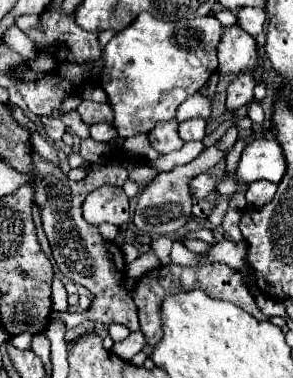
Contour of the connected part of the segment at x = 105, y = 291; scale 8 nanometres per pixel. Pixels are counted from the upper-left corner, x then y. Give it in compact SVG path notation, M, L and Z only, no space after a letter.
M37 151L31 153L31 159L33 159L33 171L25 173L25 183L33 185L33 191L35 191L33 199L41 211L43 231L51 245L53 259L59 271L63 273L63 277L73 279L77 285L83 285L93 293L93 305L89 307L89 311L83 313L83 317L93 323L105 323L105 325L121 323L129 331L139 331L137 309L131 299L131 293L125 287L123 251L117 243L105 241L99 235L97 227L89 227L81 215L81 205L93 189L105 183L115 183L119 187L125 183L127 179L125 165L121 161L105 161L105 163L91 165L87 171L87 177L75 183L59 167L43 159Z

